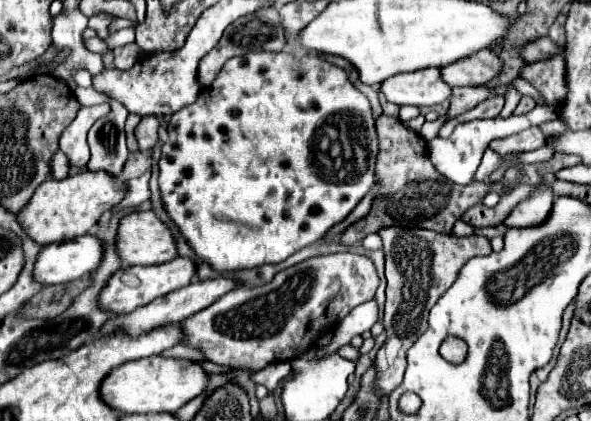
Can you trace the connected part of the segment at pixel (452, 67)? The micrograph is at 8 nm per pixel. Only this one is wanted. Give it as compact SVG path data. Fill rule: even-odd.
M484 49L474 53L474 57L464 57L464 61L454 61L450 65L444 65L442 79L452 87L456 85L478 87L488 83L494 75L498 75L500 67L502 67L500 59L488 49Z

